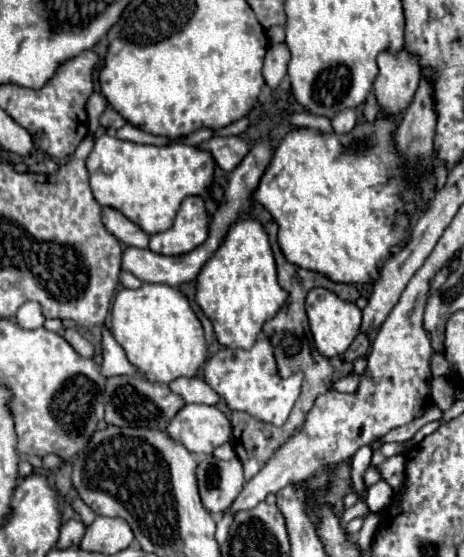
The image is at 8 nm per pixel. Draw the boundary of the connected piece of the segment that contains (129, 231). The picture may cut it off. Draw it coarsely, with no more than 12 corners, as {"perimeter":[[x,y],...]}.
{"perimeter":[[114,208],[104,228],[122,244],[148,248],[148,234]]}

